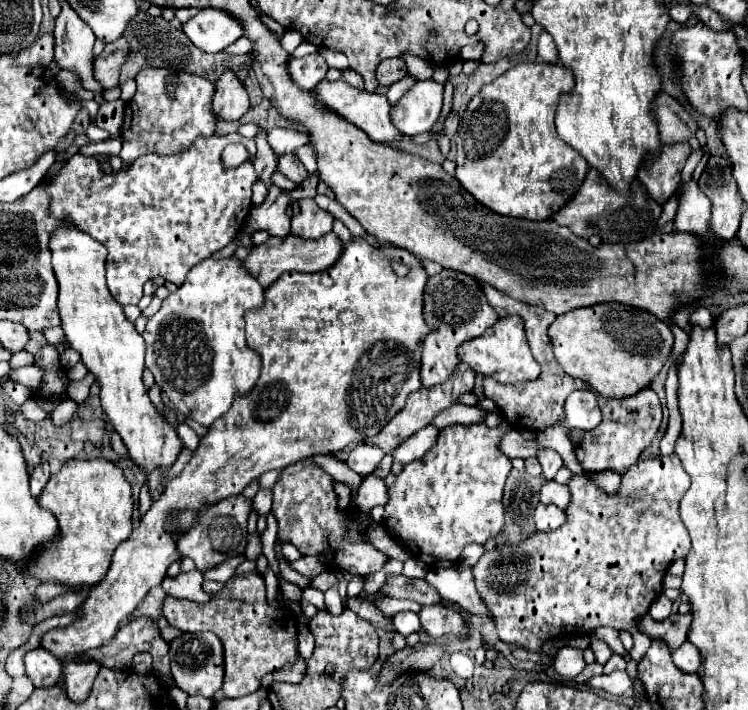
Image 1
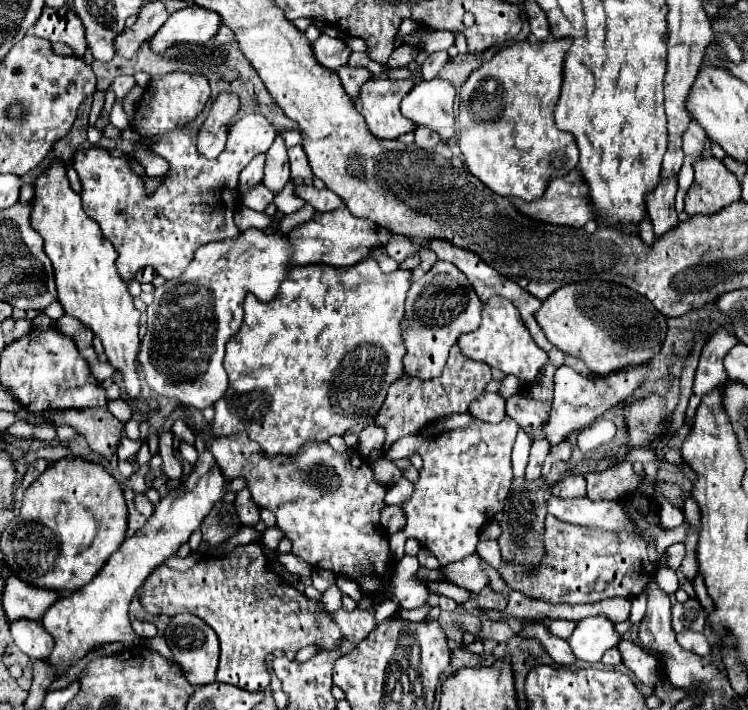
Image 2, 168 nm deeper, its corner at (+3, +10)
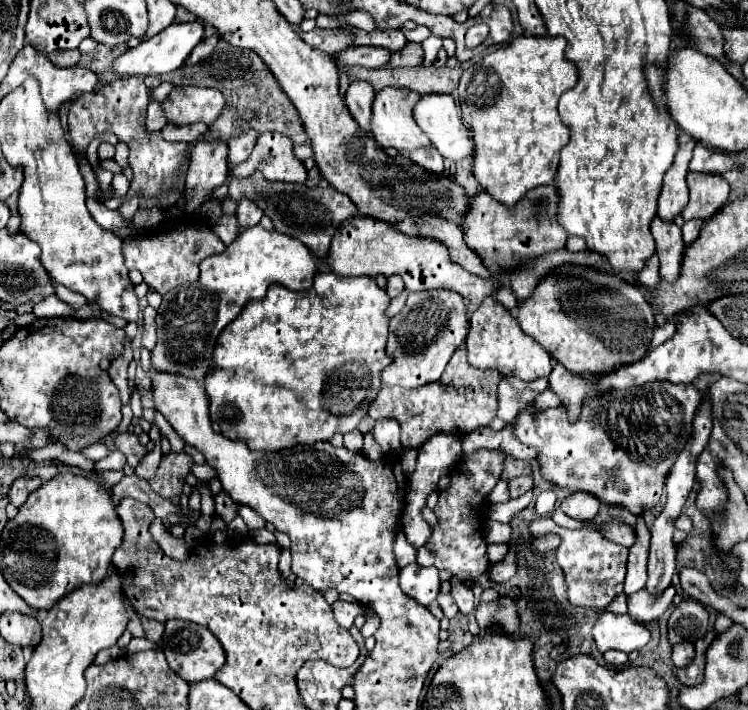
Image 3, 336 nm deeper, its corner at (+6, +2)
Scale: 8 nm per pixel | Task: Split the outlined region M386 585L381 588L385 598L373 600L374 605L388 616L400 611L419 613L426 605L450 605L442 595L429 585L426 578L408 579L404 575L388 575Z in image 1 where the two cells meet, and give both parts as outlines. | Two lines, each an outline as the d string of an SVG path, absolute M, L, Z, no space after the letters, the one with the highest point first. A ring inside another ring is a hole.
M388 575L386 577L386 585L381 588L381 591L387 597L394 599L410 599L426 605L450 605L450 602L444 600L442 595L429 585L426 578L423 579L408 579L404 575Z
M385 596L380 600L373 600L374 605L388 616L396 615L400 611L412 611L419 613L423 605L410 599L394 599Z

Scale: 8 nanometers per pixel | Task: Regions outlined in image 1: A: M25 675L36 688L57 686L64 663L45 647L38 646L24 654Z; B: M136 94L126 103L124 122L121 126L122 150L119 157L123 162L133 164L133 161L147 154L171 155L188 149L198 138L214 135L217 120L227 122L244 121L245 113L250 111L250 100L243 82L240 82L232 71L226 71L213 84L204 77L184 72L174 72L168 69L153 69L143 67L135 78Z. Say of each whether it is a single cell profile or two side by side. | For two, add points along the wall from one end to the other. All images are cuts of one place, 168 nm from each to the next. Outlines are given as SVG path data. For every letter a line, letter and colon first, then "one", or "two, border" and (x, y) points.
A: one
B: two, border (215, 84), (211, 106), (216, 120)

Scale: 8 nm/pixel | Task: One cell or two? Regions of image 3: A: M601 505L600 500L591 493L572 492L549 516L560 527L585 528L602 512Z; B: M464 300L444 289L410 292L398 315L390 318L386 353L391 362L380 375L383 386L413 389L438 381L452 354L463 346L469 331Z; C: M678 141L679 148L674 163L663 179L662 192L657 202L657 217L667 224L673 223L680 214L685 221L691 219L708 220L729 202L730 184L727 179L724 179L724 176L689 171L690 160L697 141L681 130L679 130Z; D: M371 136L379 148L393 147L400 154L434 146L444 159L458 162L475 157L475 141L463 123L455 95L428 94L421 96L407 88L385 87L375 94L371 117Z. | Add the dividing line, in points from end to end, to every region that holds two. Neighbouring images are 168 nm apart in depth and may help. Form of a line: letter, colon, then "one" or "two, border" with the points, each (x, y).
A: two, border (557, 507), (567, 516), (580, 520), (586, 525)
B: one
C: two, border (689, 171), (685, 177), (688, 199), (681, 210), (681, 214)
D: two, border (421, 96), (413, 107), (412, 112), (417, 125), (429, 138), (432, 145)

